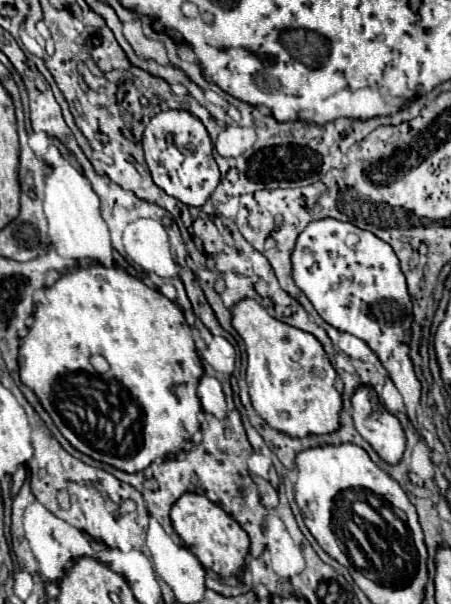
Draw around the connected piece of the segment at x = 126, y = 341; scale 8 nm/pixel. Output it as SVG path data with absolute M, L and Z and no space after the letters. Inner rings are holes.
M97 264L97 266L75 268L73 272L61 274L53 286L45 288L45 300L37 304L37 310L33 312L33 324L29 326L29 332L21 342L23 342L21 348L19 348L19 350L23 350L23 360L21 360L21 352L19 352L21 382L37 394L41 406L47 410L53 424L71 442L71 446L77 448L79 452L91 456L93 460L105 462L105 464L115 466L123 472L141 472L153 460L181 452L183 442L191 440L193 434L199 430L199 418L197 416L201 412L201 402L197 398L197 384L199 384L199 378L203 376L203 368L201 368L201 360L195 352L191 326L185 322L183 312L179 310L179 306L173 300L165 298L157 288L149 288L147 284L143 284L143 280L131 276L123 268L117 268L117 266L105 268L105 266ZM91 354L101 354L109 362L109 370L105 374L95 372L95 368L89 362Z

